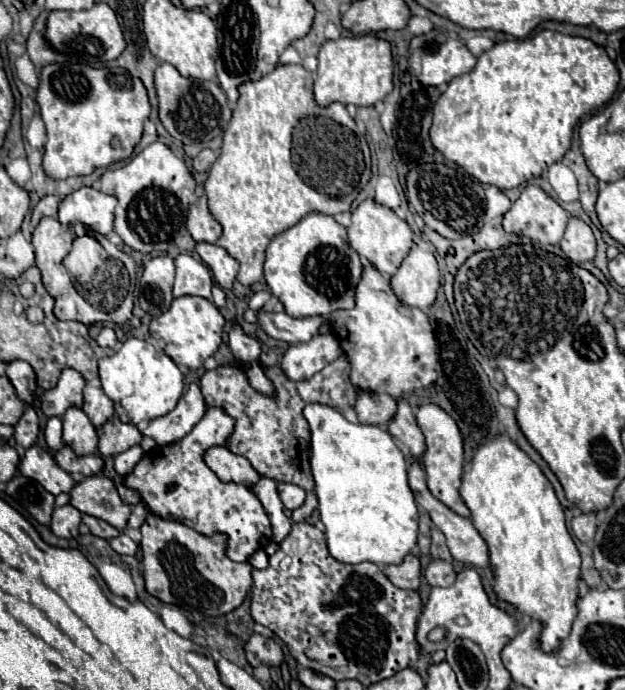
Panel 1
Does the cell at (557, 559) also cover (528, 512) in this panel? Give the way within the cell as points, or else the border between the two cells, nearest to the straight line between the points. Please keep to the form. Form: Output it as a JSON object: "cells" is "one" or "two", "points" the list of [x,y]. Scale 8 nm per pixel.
{"cells":"one","points":[[535,541]]}

